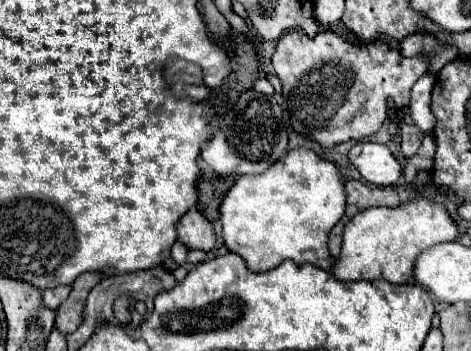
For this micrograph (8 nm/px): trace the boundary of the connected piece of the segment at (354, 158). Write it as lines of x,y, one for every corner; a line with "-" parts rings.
359,142
347,156
359,174
375,186
393,186
401,176
401,164
385,144

